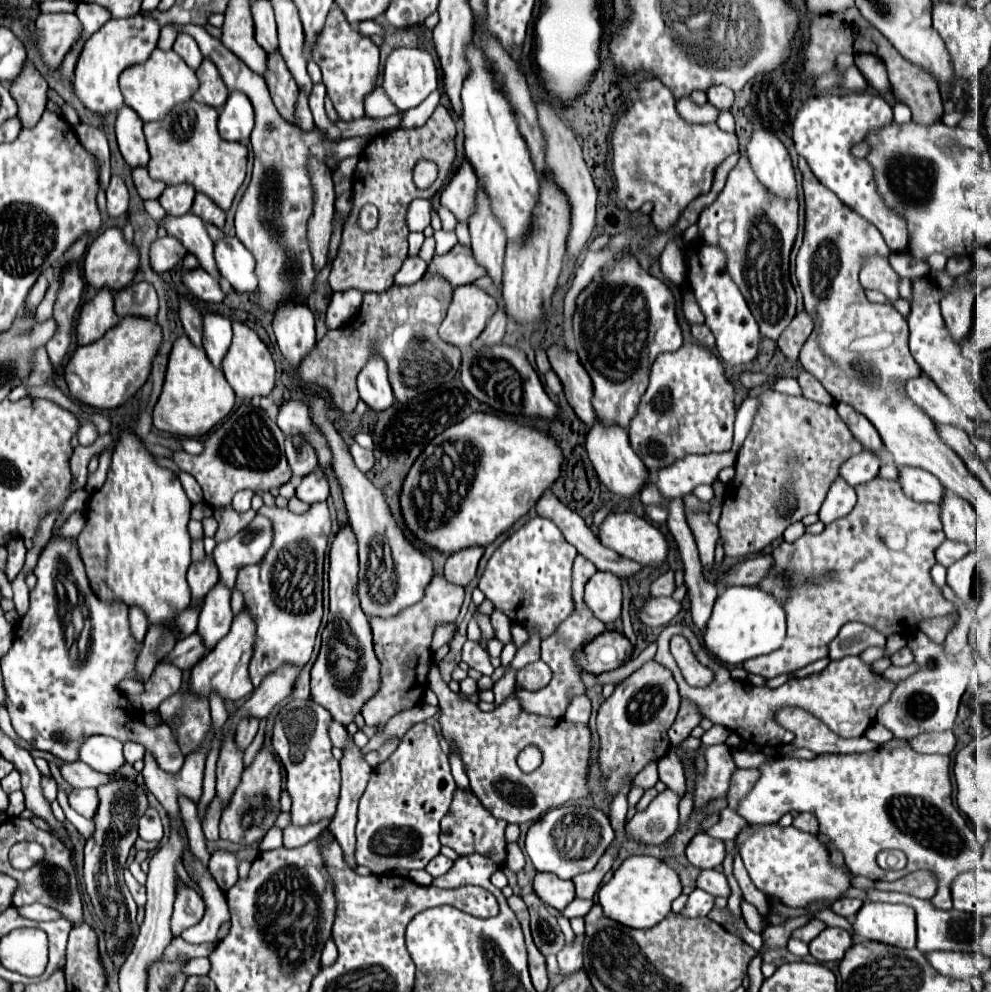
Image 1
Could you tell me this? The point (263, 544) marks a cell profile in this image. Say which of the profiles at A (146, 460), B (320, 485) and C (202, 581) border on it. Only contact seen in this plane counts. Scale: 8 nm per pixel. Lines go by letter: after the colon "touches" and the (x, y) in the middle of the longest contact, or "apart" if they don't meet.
A: apart
B: apart
C: touches (214, 562)

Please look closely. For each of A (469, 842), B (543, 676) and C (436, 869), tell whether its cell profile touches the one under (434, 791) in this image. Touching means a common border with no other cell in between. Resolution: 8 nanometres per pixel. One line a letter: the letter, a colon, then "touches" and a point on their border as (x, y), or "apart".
A: touches (444, 816)
B: apart
C: touches (430, 860)

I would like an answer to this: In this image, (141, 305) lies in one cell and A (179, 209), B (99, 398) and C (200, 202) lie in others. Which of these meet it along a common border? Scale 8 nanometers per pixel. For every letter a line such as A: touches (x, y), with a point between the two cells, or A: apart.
A: apart
B: touches (138, 316)
C: apart

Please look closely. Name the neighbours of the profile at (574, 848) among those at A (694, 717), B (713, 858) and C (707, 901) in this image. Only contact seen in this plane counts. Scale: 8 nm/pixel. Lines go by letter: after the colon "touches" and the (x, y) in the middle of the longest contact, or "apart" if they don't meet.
A: apart
B: apart
C: apart

